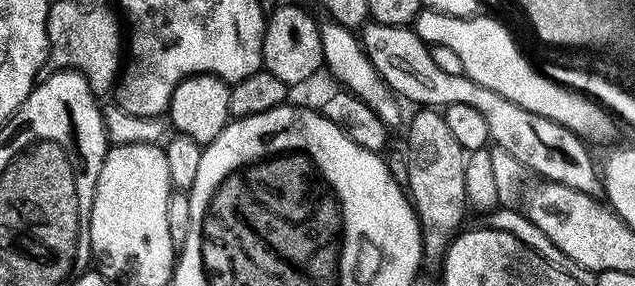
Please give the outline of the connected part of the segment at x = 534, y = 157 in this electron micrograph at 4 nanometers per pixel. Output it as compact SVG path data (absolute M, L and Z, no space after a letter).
M369 20L360 27L359 41L377 74L396 97L403 100L405 98L423 108L444 108L451 104L470 105L482 113L490 141L516 158L524 169L533 170L546 181L583 191L592 198L599 200L604 197L604 181L598 173L595 174L593 160L580 135L522 108L489 88L483 88L465 74L443 71L431 59L428 43L422 41L412 27L381 25Z

